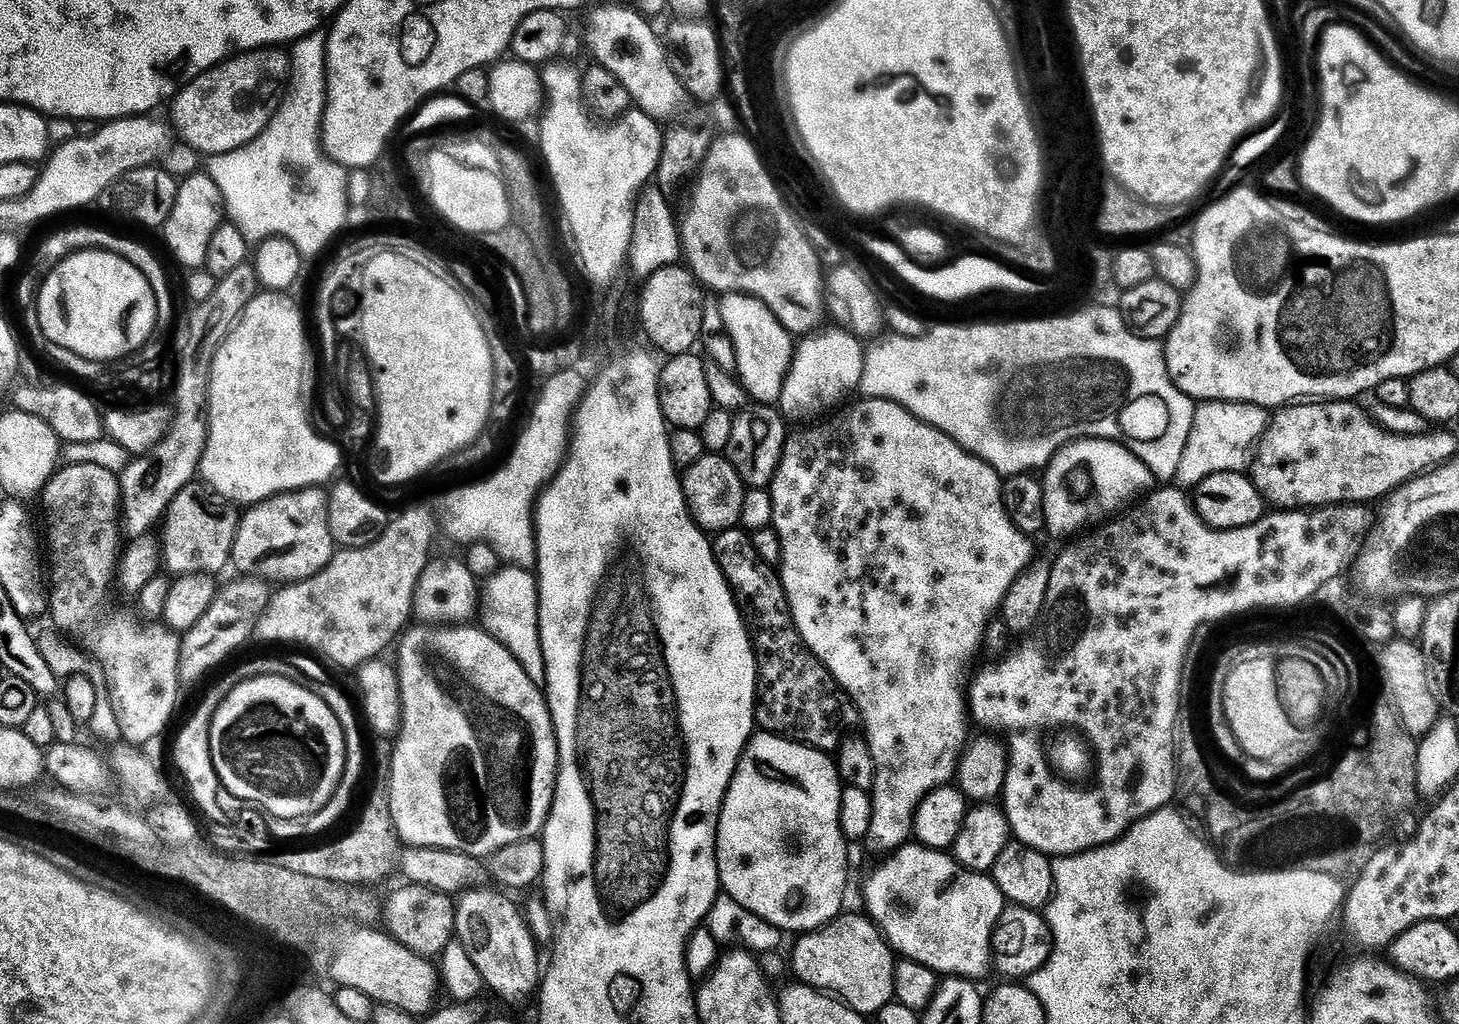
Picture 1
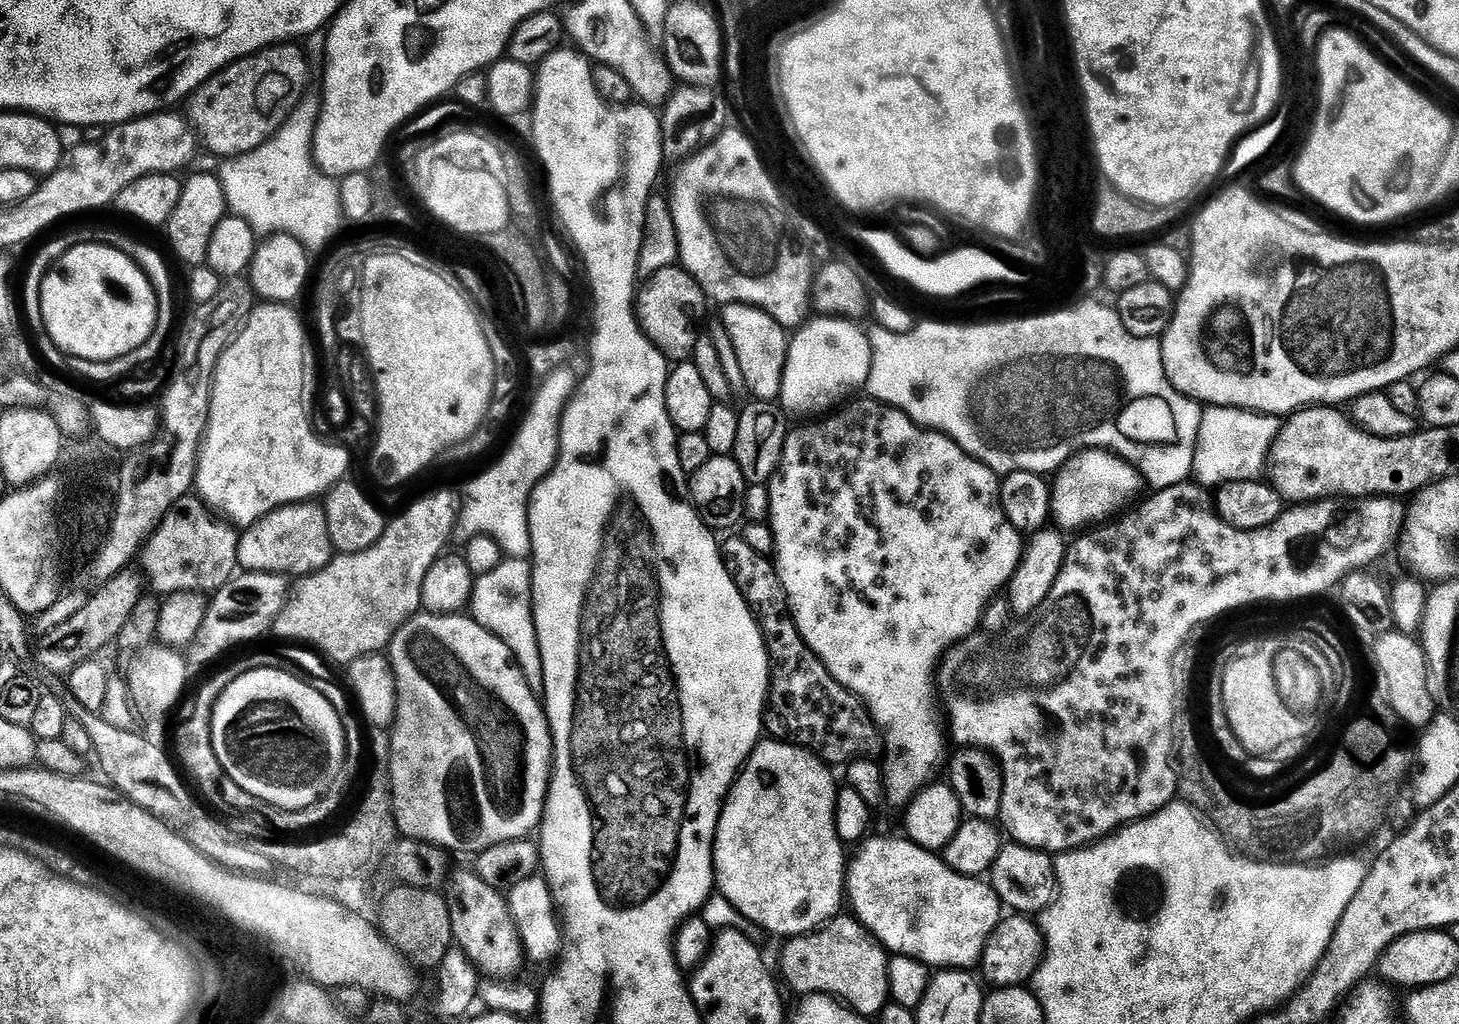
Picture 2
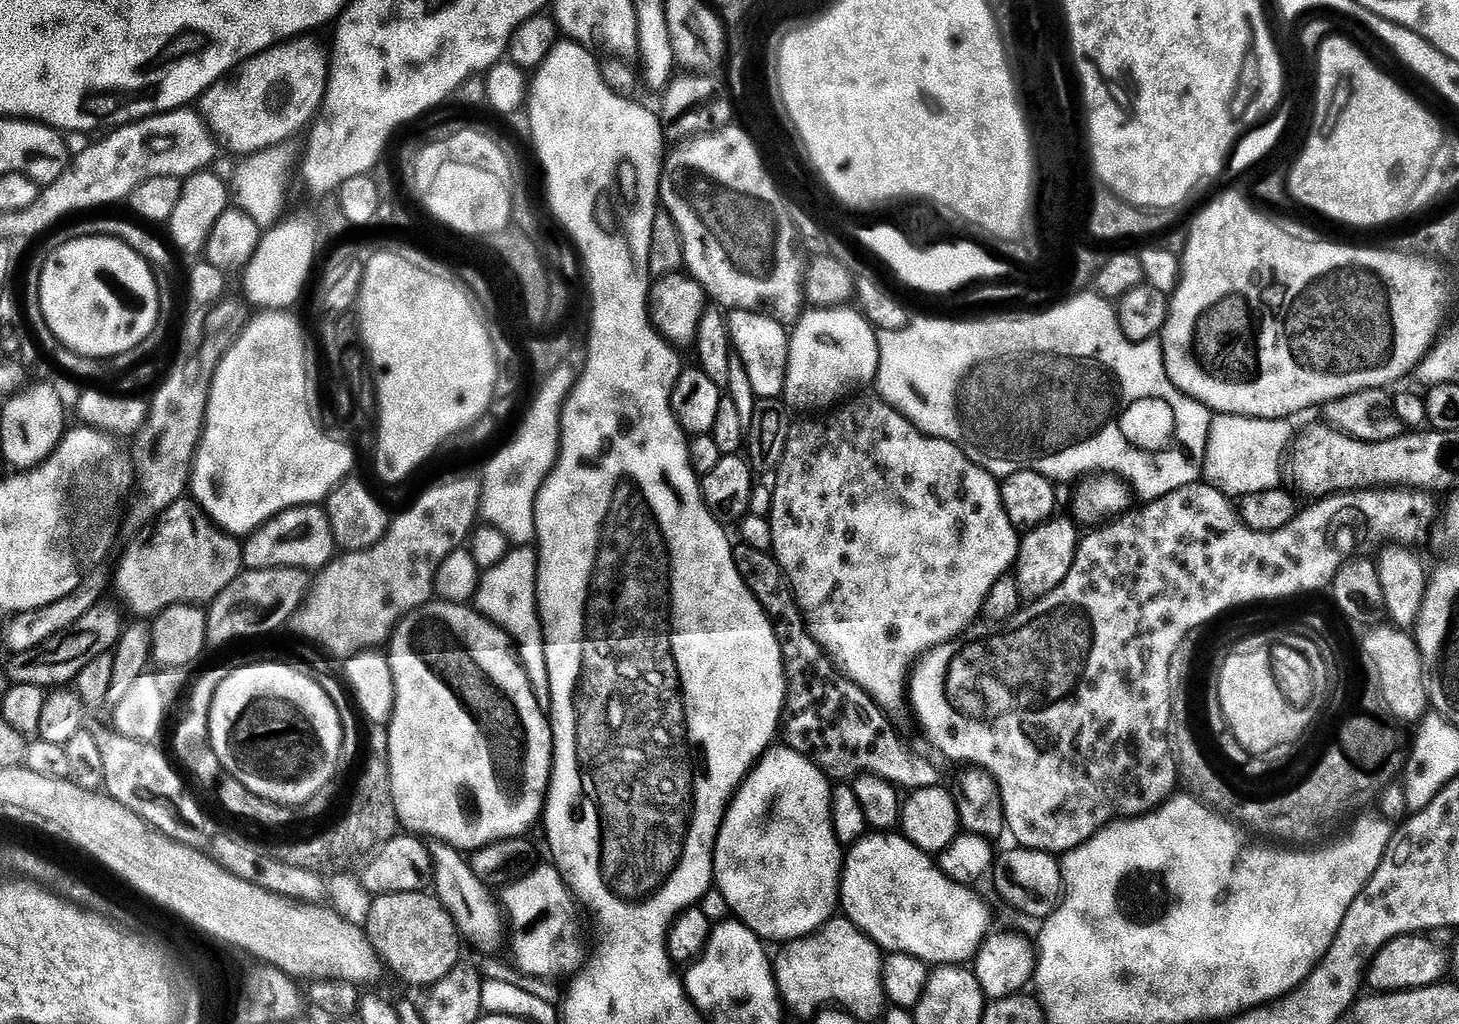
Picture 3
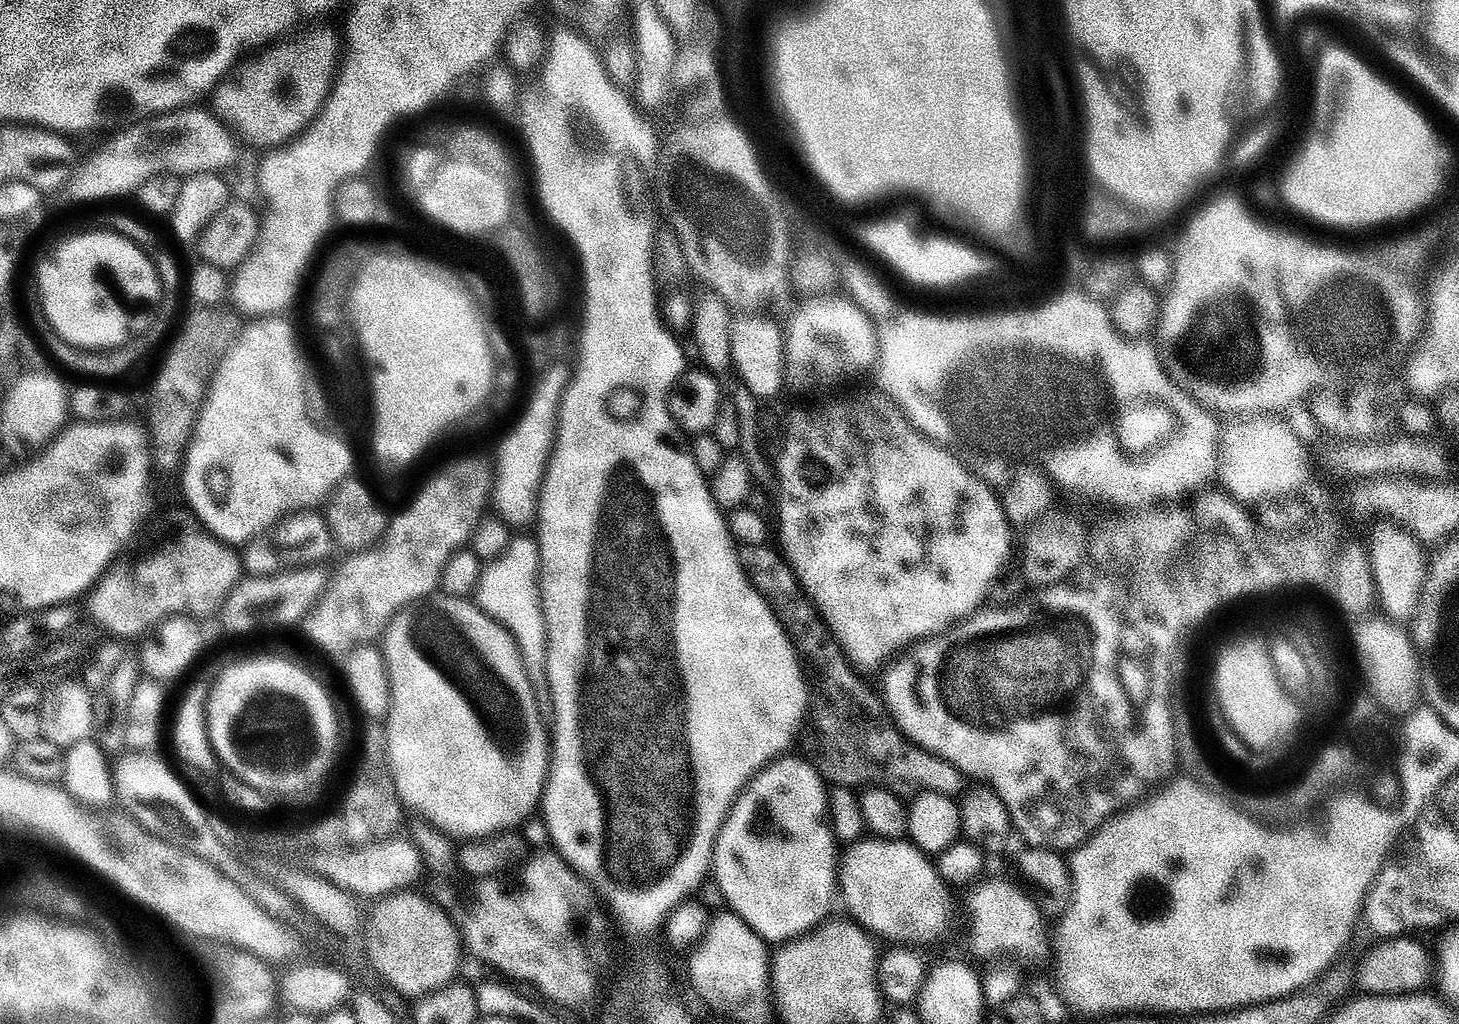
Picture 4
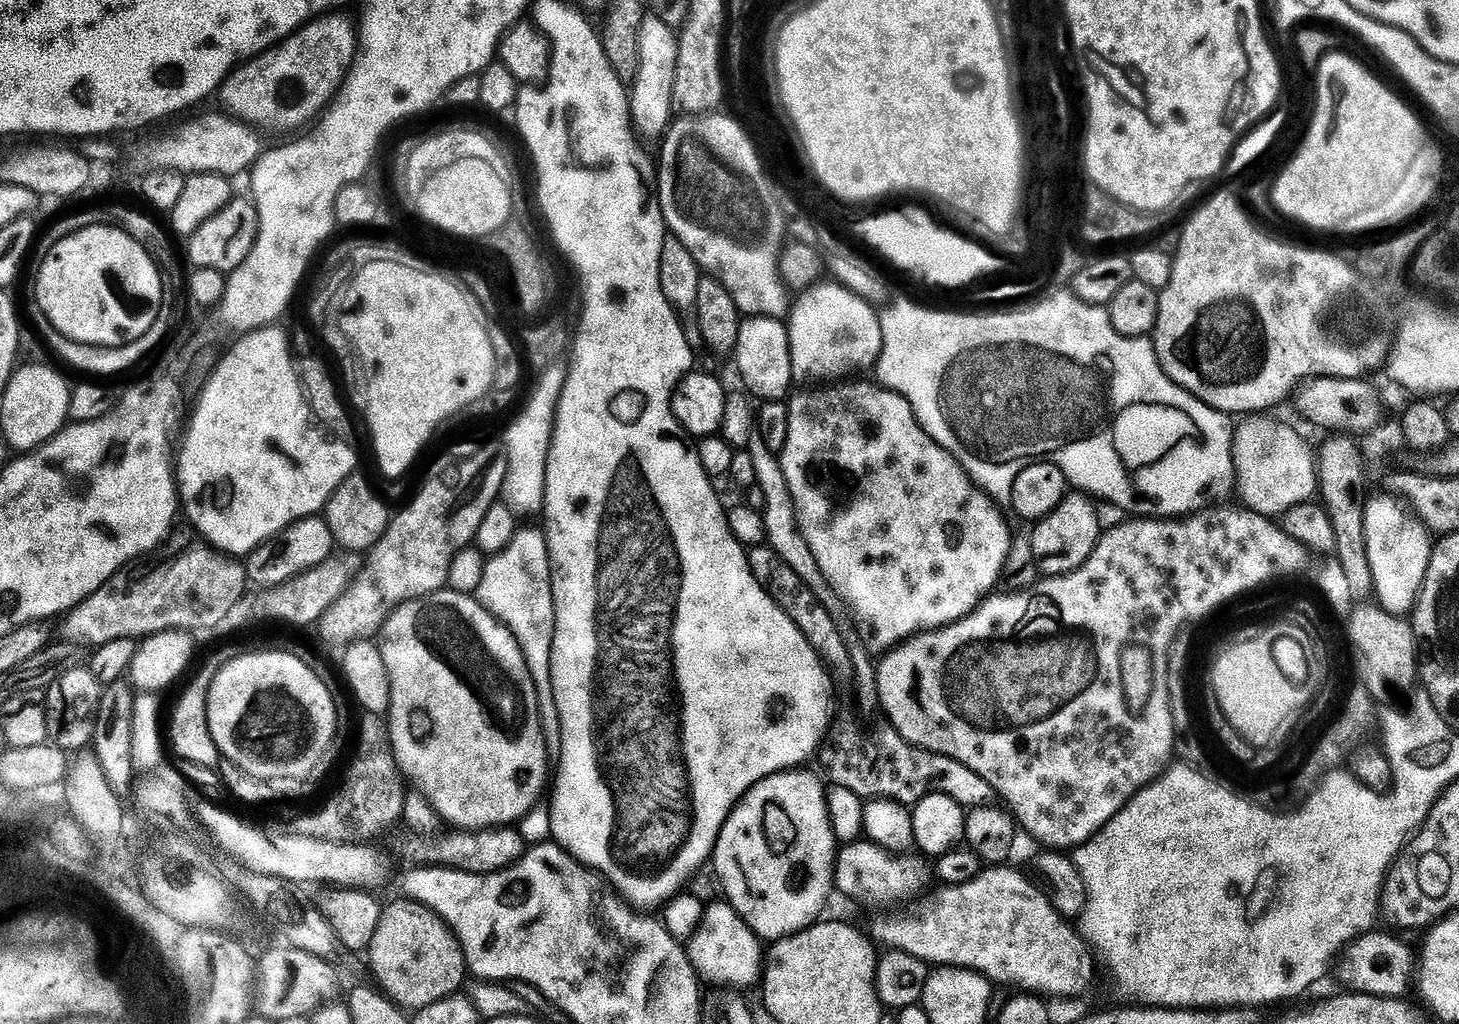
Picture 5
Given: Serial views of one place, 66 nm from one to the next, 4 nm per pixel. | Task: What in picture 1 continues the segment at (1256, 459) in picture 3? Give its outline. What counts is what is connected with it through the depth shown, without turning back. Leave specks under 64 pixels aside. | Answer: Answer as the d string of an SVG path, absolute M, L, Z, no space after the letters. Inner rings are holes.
M1205 400L1197 403L1190 434L1176 468L1175 483L1181 489L1192 490L1210 475L1240 472L1249 461L1250 453L1269 419L1269 413L1256 404L1239 404L1233 400Z

